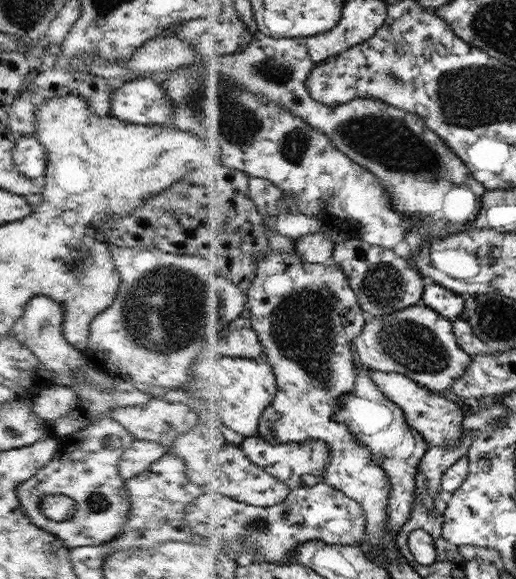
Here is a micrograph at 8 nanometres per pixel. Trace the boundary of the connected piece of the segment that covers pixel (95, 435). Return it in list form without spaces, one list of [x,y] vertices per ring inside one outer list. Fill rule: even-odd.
[[[93,415],[90,422],[77,432],[71,433],[69,438],[65,438],[67,442],[71,442],[70,446],[59,446],[57,452],[51,462],[45,467],[37,469],[37,472],[28,481],[23,481],[17,487],[18,501],[21,503],[23,512],[31,517],[31,522],[35,526],[43,528],[51,534],[54,534],[65,546],[70,548],[78,546],[103,546],[107,542],[115,540],[121,534],[127,518],[130,514],[129,493],[125,487],[126,480],[119,473],[119,460],[121,454],[131,446],[134,436],[126,430],[119,422],[109,416],[101,417],[101,415]],[[49,494],[65,494],[69,498],[75,500],[77,504],[77,513],[73,517],[65,521],[55,521],[43,515],[41,511],[41,500],[43,496]]]

